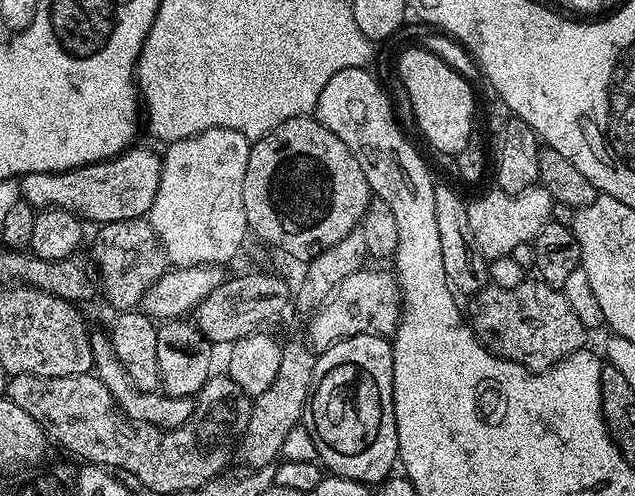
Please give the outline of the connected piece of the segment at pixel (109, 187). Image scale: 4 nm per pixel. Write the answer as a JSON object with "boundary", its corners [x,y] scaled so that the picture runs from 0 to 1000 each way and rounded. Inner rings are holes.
{"boundary":[[[211,290],[178,319],[117,343],[35,351],[30,361],[33,405],[49,411],[57,425],[79,419],[104,423],[135,450],[164,452],[227,440],[238,411],[244,411],[244,387],[250,387],[254,321],[249,304],[246,310],[241,302],[227,302],[220,290]]]}

